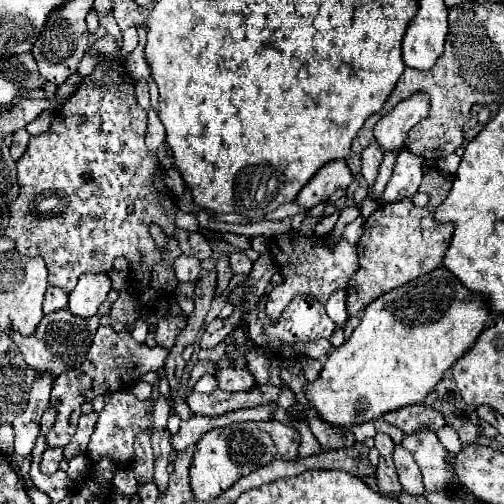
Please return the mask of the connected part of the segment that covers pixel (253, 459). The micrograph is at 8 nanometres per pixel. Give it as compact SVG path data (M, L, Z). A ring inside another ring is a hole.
M276 420L268 422L236 422L226 428L214 428L206 432L196 444L196 454L190 466L190 486L196 500L214 500L222 496L234 482L248 476L256 468L270 464L276 458L292 460L298 456L300 434L292 424Z

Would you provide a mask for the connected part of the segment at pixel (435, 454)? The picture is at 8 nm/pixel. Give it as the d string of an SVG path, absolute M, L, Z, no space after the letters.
M418 432L412 436L404 436L402 446L412 452L416 464L420 466L426 490L446 490L448 486L452 486L446 450L434 432Z

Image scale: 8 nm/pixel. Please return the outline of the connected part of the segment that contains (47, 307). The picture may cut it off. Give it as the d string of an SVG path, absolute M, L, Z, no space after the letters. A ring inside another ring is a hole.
M48 288L44 298L44 316L52 314L56 310L64 310L68 306L68 294L62 288Z

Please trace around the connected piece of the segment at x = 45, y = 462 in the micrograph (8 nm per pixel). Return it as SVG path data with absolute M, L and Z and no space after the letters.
M46 448L46 452L42 454L40 470L44 474L54 474L58 470L60 460L62 460L62 448Z

